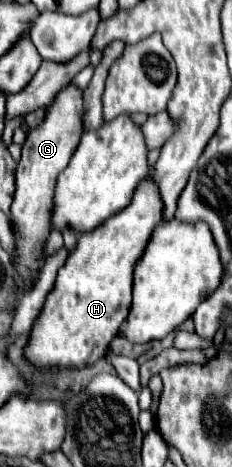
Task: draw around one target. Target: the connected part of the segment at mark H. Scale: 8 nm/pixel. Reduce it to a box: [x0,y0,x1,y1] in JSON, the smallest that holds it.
[24,177,162,369]

